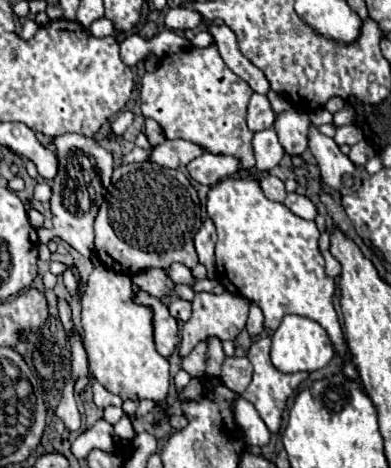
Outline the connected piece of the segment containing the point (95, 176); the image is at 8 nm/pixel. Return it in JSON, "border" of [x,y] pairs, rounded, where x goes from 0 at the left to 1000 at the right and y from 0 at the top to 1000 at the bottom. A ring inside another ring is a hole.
{"border":[[[166,284],[141,293],[141,327],[146,327],[146,374],[136,382],[136,417],[130,417],[130,459],[136,459],[136,502],[171,515],[187,532],[197,532],[217,549],[243,549],[243,498],[238,498],[238,472],[243,459],[269,425],[269,395],[263,387],[279,387],[289,370],[289,331],[263,318],[238,293],[223,288],[197,288],[197,284]]]}

